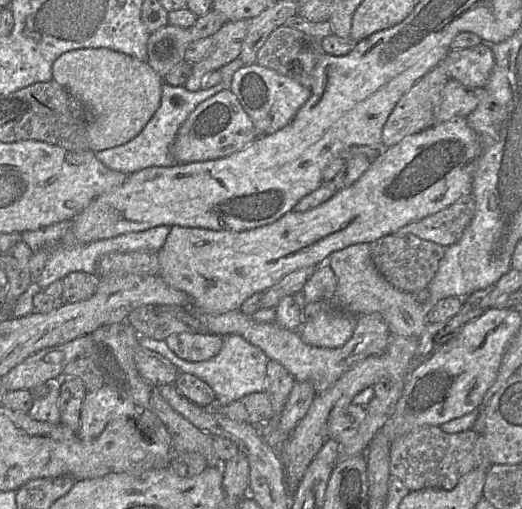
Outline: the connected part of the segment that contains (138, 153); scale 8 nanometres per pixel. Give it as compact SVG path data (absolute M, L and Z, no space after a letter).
M240 58L223 66L219 70L221 81L207 90L200 89L191 92L185 89L184 86L174 87L164 83L160 106L143 130L125 144L96 151L95 157L109 169L127 175L153 166L171 166L176 164L177 162L172 155L171 147L181 125L202 102L223 90L230 89L234 73L243 66L245 65Z

